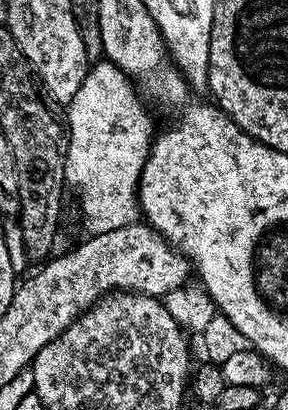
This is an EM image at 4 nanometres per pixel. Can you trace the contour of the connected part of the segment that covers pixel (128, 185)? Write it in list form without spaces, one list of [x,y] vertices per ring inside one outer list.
[[[107,61],[95,62],[90,69],[90,87],[91,83],[92,95],[81,93],[66,107],[68,156],[64,178],[80,198],[85,232],[101,235],[141,218],[138,206],[140,174],[152,150],[154,130],[147,109],[140,104],[141,96],[134,90],[133,80],[123,69]]]

